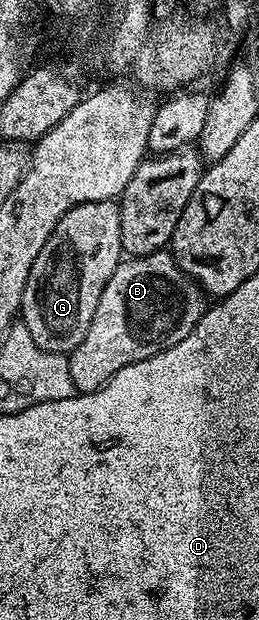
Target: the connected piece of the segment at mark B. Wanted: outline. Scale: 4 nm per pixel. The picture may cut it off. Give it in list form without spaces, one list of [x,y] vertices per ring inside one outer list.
[[[162,251],[146,257],[129,257],[122,260],[117,270],[107,279],[107,287],[103,287],[103,295],[99,295],[99,307],[95,307],[95,315],[91,315],[91,327],[87,327],[87,335],[83,335],[83,343],[68,354],[71,383],[77,393],[90,393],[103,387],[115,375],[115,371],[123,371],[123,367],[131,367],[131,363],[139,363],[143,359],[151,359],[151,355],[159,355],[159,351],[167,351],[167,347],[175,347],[179,339],[187,339],[199,323],[199,319],[207,308],[207,297],[200,285],[186,277],[184,271],[177,266],[172,252]]]

